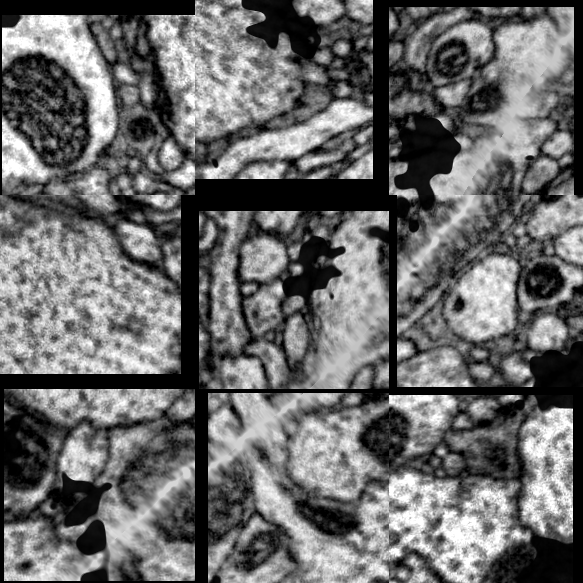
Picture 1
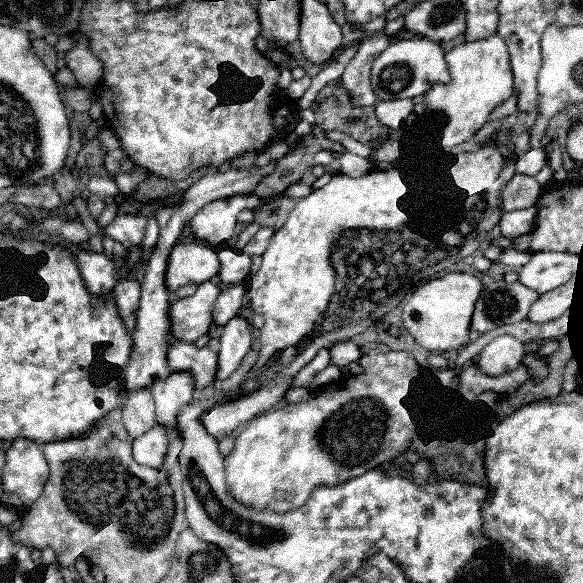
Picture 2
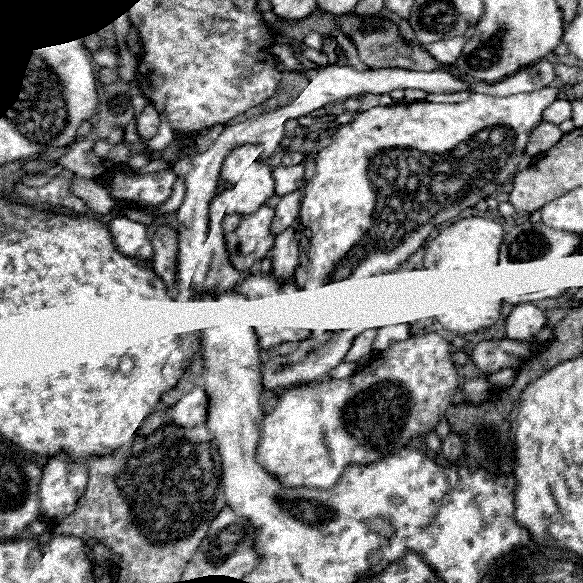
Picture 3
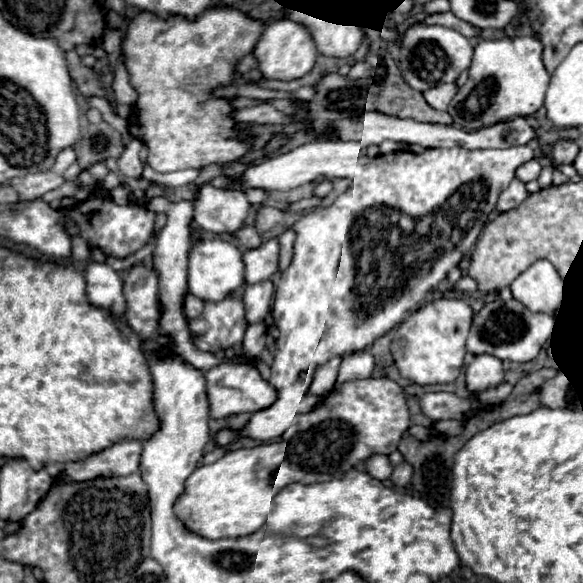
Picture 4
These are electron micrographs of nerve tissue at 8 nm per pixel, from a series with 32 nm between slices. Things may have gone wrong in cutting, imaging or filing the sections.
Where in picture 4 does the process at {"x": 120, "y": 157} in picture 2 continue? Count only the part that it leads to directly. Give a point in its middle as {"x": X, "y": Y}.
{"x": 130, "y": 166}

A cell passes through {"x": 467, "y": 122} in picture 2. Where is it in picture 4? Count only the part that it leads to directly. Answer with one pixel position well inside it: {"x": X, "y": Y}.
{"x": 506, "y": 81}

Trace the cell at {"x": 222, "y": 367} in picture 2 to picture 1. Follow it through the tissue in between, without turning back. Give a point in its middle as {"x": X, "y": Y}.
{"x": 297, "y": 338}

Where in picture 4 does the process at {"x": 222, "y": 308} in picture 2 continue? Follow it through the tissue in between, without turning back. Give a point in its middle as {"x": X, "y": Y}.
{"x": 258, "y": 301}

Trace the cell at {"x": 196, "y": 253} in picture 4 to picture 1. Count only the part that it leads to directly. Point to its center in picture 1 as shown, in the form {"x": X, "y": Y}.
{"x": 262, "y": 259}

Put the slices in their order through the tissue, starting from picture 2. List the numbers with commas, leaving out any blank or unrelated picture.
2, 1, 3, 4

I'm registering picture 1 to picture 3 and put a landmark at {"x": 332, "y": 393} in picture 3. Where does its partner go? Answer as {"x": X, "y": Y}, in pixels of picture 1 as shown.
{"x": 348, "y": 419}

